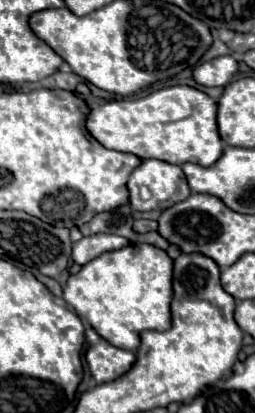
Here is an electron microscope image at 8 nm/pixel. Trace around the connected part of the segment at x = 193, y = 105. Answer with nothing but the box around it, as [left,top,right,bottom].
[86,86,224,168]

